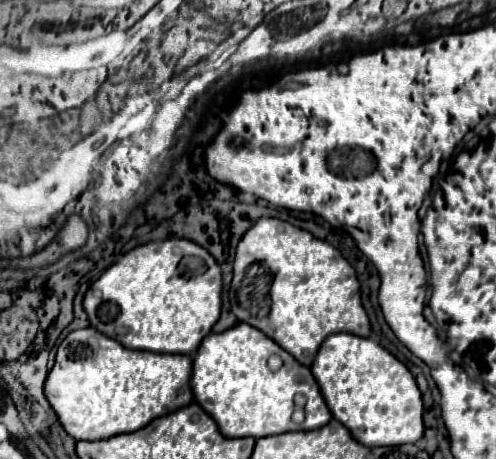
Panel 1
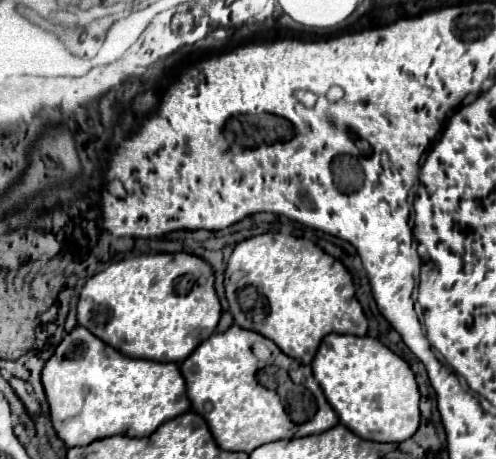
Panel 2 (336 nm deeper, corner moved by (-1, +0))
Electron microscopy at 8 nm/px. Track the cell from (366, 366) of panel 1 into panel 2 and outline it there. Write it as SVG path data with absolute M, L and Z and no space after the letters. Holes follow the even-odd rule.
M328 334L312 360L316 382L340 422L356 436L374 442L404 442L418 430L421 394L410 366L370 336Z

